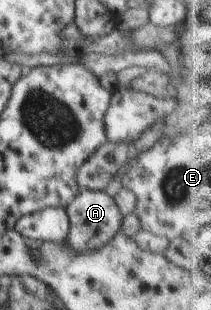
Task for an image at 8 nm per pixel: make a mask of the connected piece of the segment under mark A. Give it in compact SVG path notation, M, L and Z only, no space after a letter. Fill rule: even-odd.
M81 190L67 205L69 232L64 243L75 253L90 253L104 247L118 232L121 231L123 220L115 199L102 190Z

